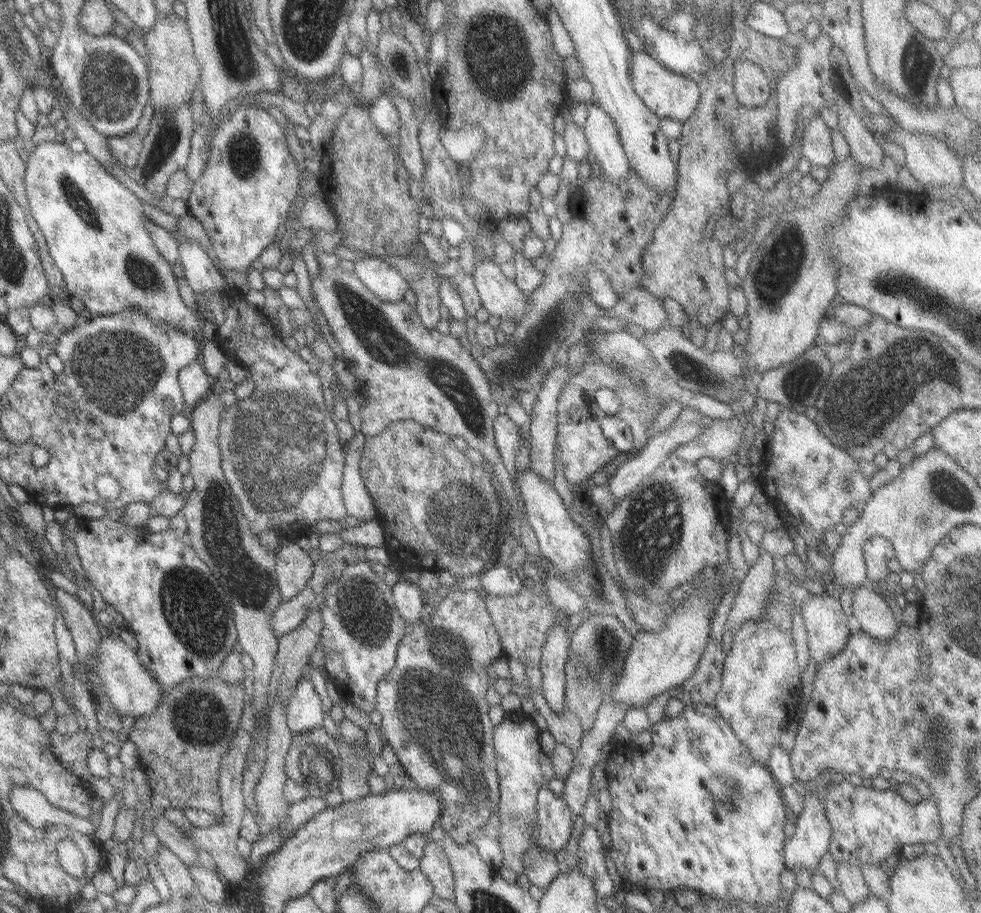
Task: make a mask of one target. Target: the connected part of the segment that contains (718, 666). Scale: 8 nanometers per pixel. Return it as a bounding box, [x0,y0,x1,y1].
[676,638,725,705]

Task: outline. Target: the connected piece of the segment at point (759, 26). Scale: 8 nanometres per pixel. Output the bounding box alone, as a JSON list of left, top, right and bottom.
[745,1,790,40]

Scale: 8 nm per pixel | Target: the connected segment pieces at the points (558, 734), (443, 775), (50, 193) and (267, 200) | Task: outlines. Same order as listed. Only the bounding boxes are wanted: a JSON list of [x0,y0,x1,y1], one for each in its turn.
[[544,708,584,755],[375,590,506,845],[25,140,205,339],[186,105,300,271]]

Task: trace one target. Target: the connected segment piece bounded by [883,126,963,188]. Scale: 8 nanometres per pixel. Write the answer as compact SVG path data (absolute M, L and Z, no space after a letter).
M900 126L889 127L883 138L889 142L896 142L904 148L905 168L924 187L947 187L950 185L960 188L962 186L962 157L958 156L944 140L919 131L905 131Z

